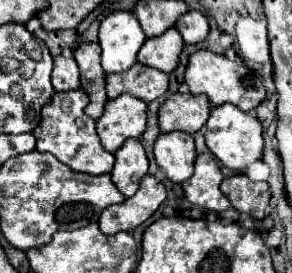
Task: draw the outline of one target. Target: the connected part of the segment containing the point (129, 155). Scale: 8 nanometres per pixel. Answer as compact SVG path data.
M128 139L114 155L116 155L116 163L110 173L112 181L126 197L130 197L138 191L138 183L148 171L146 151L140 139Z

